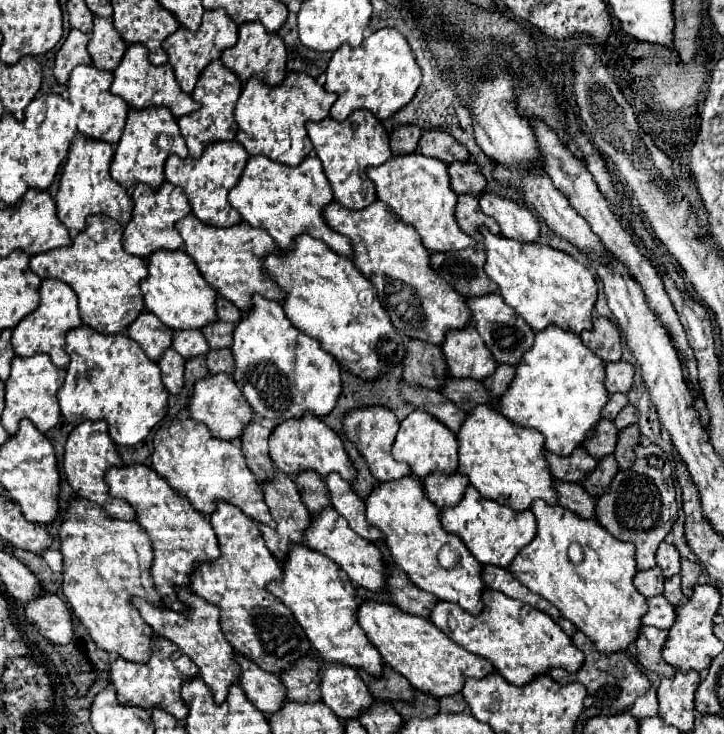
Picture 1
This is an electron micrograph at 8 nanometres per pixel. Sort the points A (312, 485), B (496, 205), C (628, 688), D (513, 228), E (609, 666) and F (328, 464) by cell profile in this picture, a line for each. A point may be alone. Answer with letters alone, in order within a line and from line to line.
A
B D
C E
F

